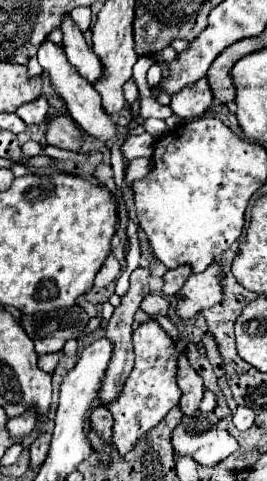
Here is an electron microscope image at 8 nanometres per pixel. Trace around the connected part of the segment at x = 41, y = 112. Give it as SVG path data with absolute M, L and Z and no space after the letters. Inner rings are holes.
M37 97L35 101L27 103L27 105L21 105L17 109L17 115L27 123L27 125L37 125L41 121L45 121L45 115L49 111L49 105L47 105L47 99L45 97Z

